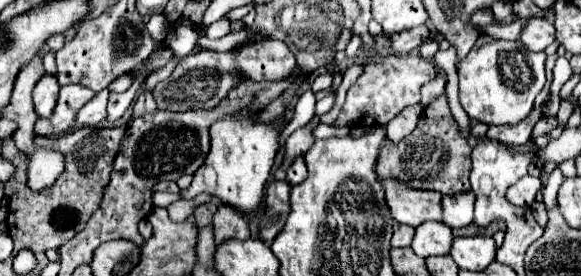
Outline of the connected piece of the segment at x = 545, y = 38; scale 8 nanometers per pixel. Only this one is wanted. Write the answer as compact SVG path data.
M528 19L520 31L520 41L530 51L544 51L554 41L554 23L550 19Z

